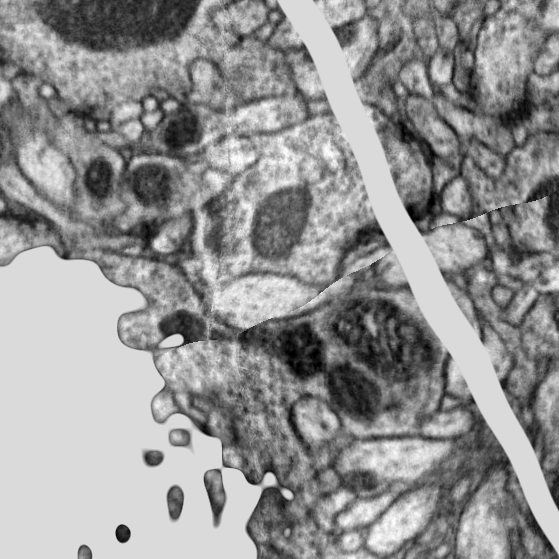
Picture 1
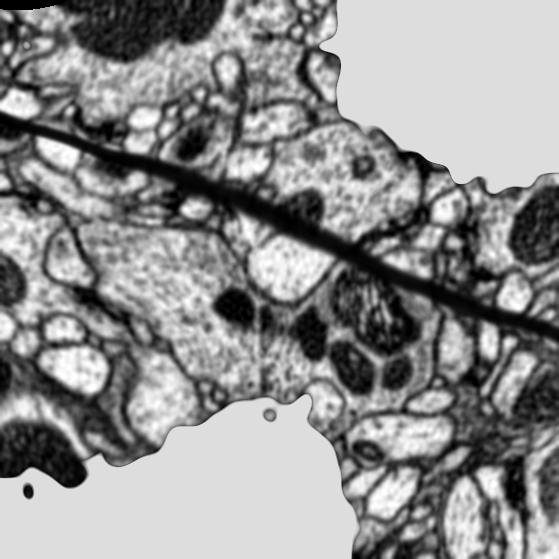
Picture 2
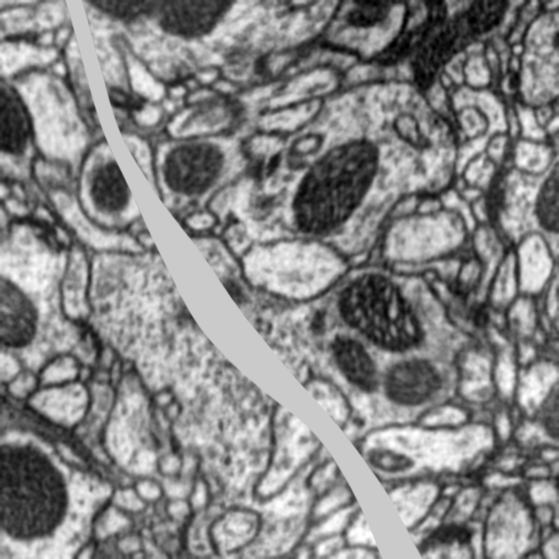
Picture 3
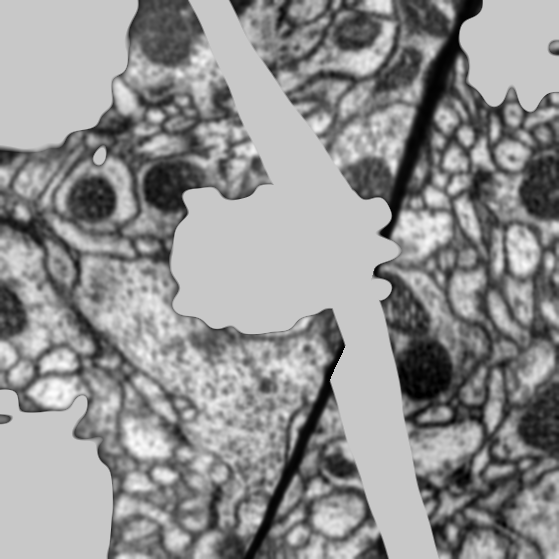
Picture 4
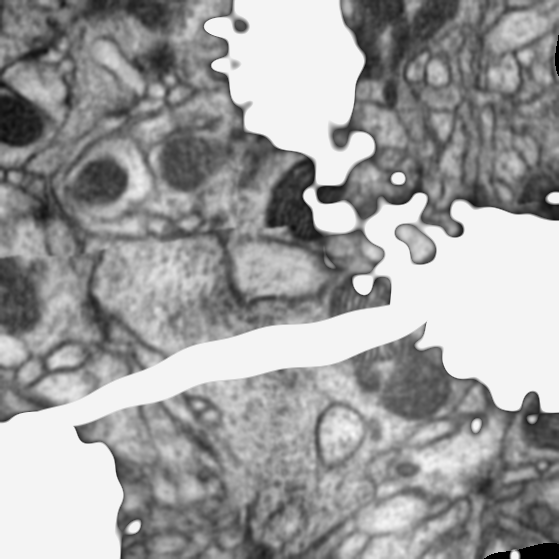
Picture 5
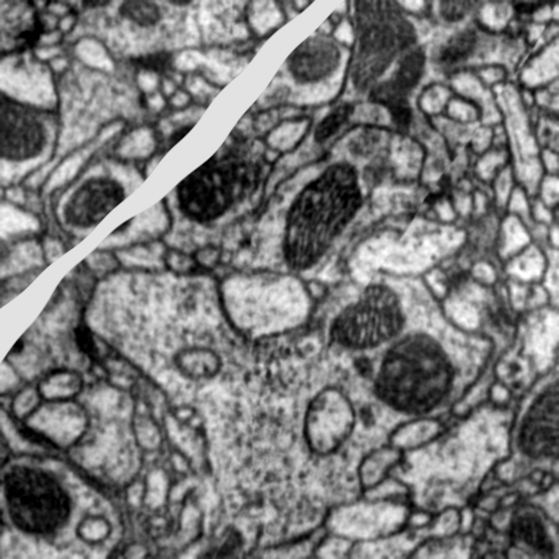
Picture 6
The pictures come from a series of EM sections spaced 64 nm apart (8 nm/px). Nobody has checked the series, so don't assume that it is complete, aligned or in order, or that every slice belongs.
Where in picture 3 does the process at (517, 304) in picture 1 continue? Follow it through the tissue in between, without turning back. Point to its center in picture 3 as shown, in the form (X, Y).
(506, 282)

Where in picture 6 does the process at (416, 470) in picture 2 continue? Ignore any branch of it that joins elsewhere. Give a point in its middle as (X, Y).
(364, 521)

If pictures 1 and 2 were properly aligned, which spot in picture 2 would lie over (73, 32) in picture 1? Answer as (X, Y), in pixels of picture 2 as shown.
(109, 49)

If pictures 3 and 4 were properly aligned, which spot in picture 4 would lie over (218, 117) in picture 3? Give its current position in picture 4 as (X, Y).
(191, 140)

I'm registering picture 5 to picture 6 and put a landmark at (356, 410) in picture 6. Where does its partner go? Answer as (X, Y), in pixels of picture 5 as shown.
(364, 420)

